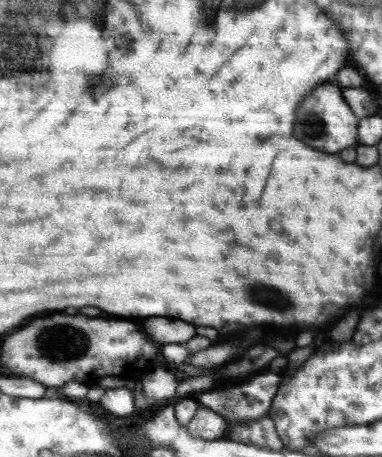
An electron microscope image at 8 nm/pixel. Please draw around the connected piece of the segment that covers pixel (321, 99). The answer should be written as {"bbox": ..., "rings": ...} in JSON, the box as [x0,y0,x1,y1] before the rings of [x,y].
{"bbox":[298,84,358,154],"rings":[[[322,84],[322,88],[314,88],[314,92],[306,96],[306,104],[298,108],[298,140],[306,140],[312,148],[330,154],[352,146],[358,134],[358,118],[346,102],[344,93],[337,85]]]}

